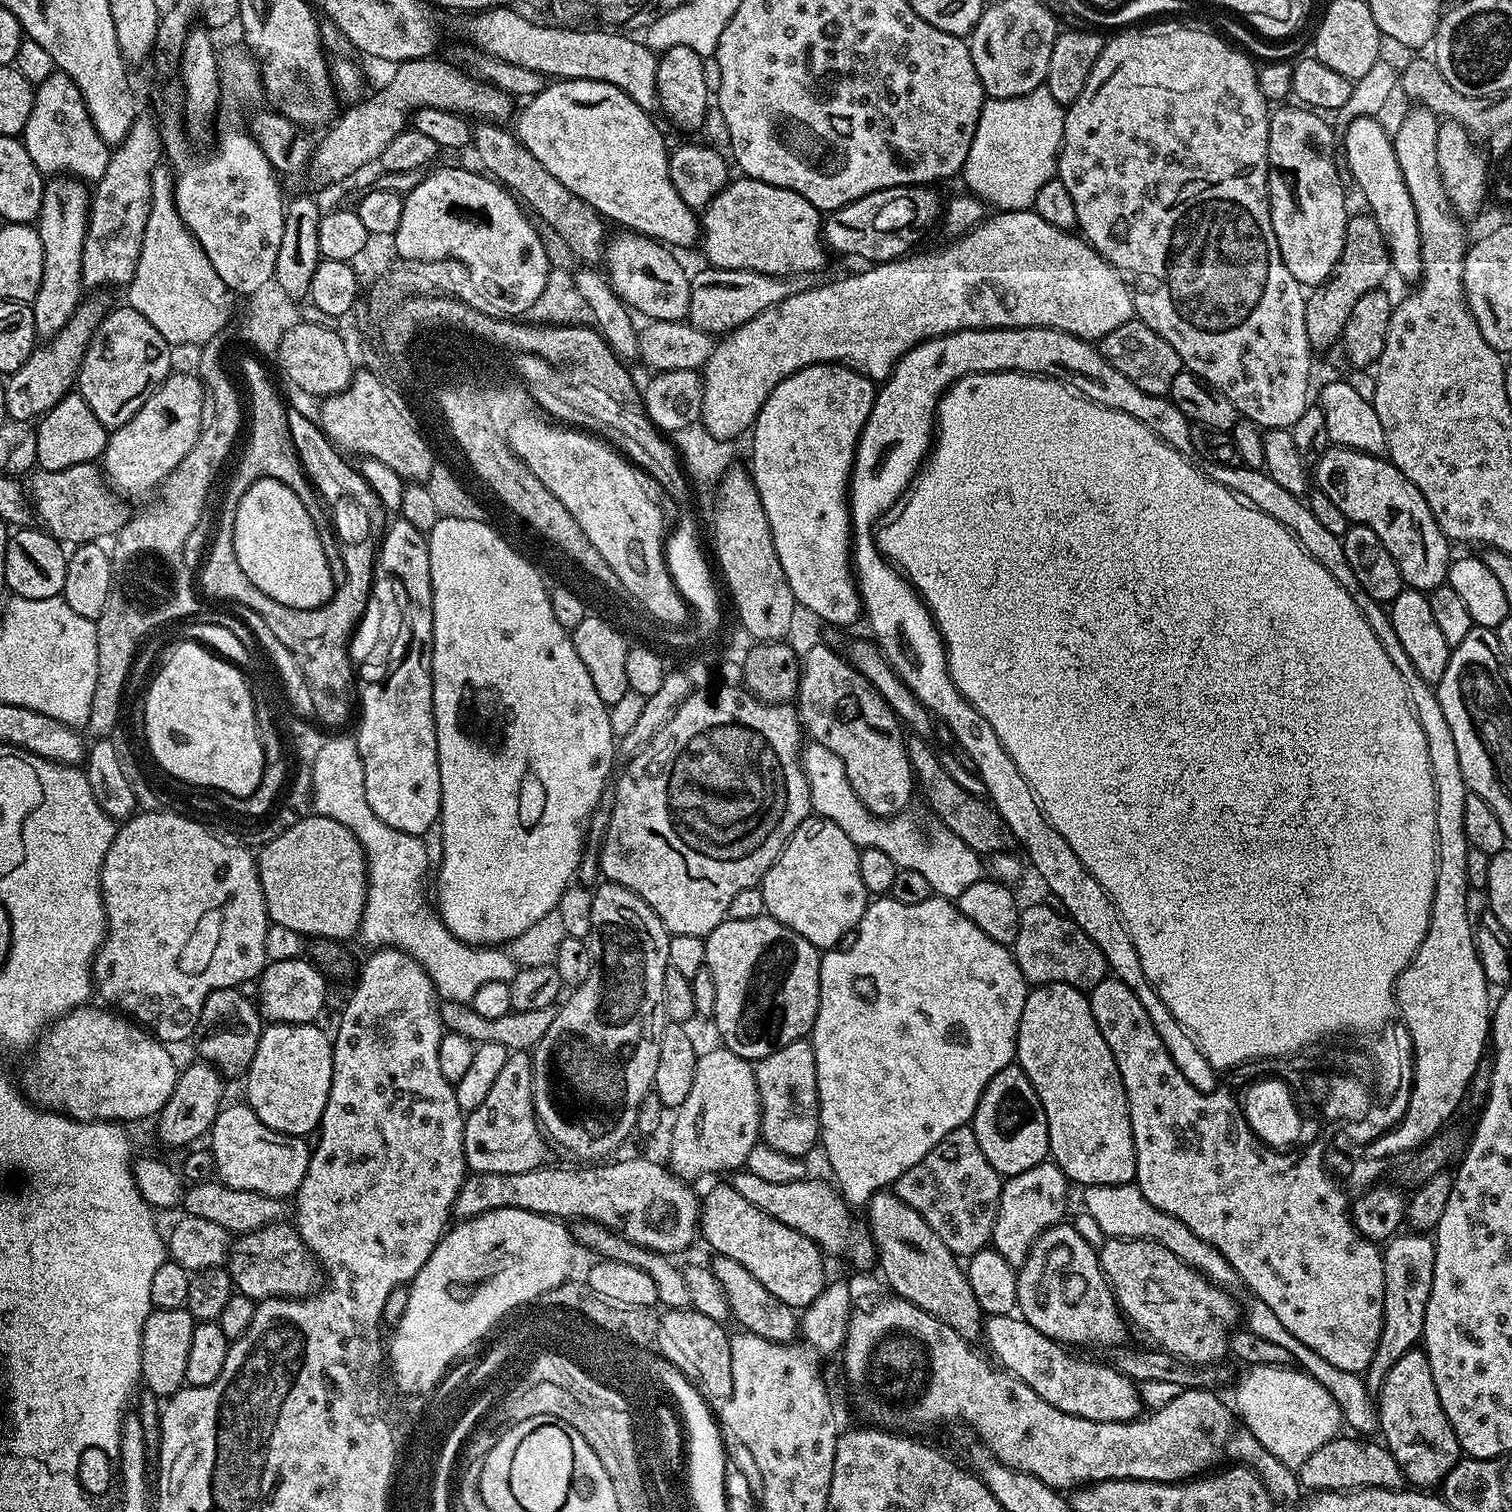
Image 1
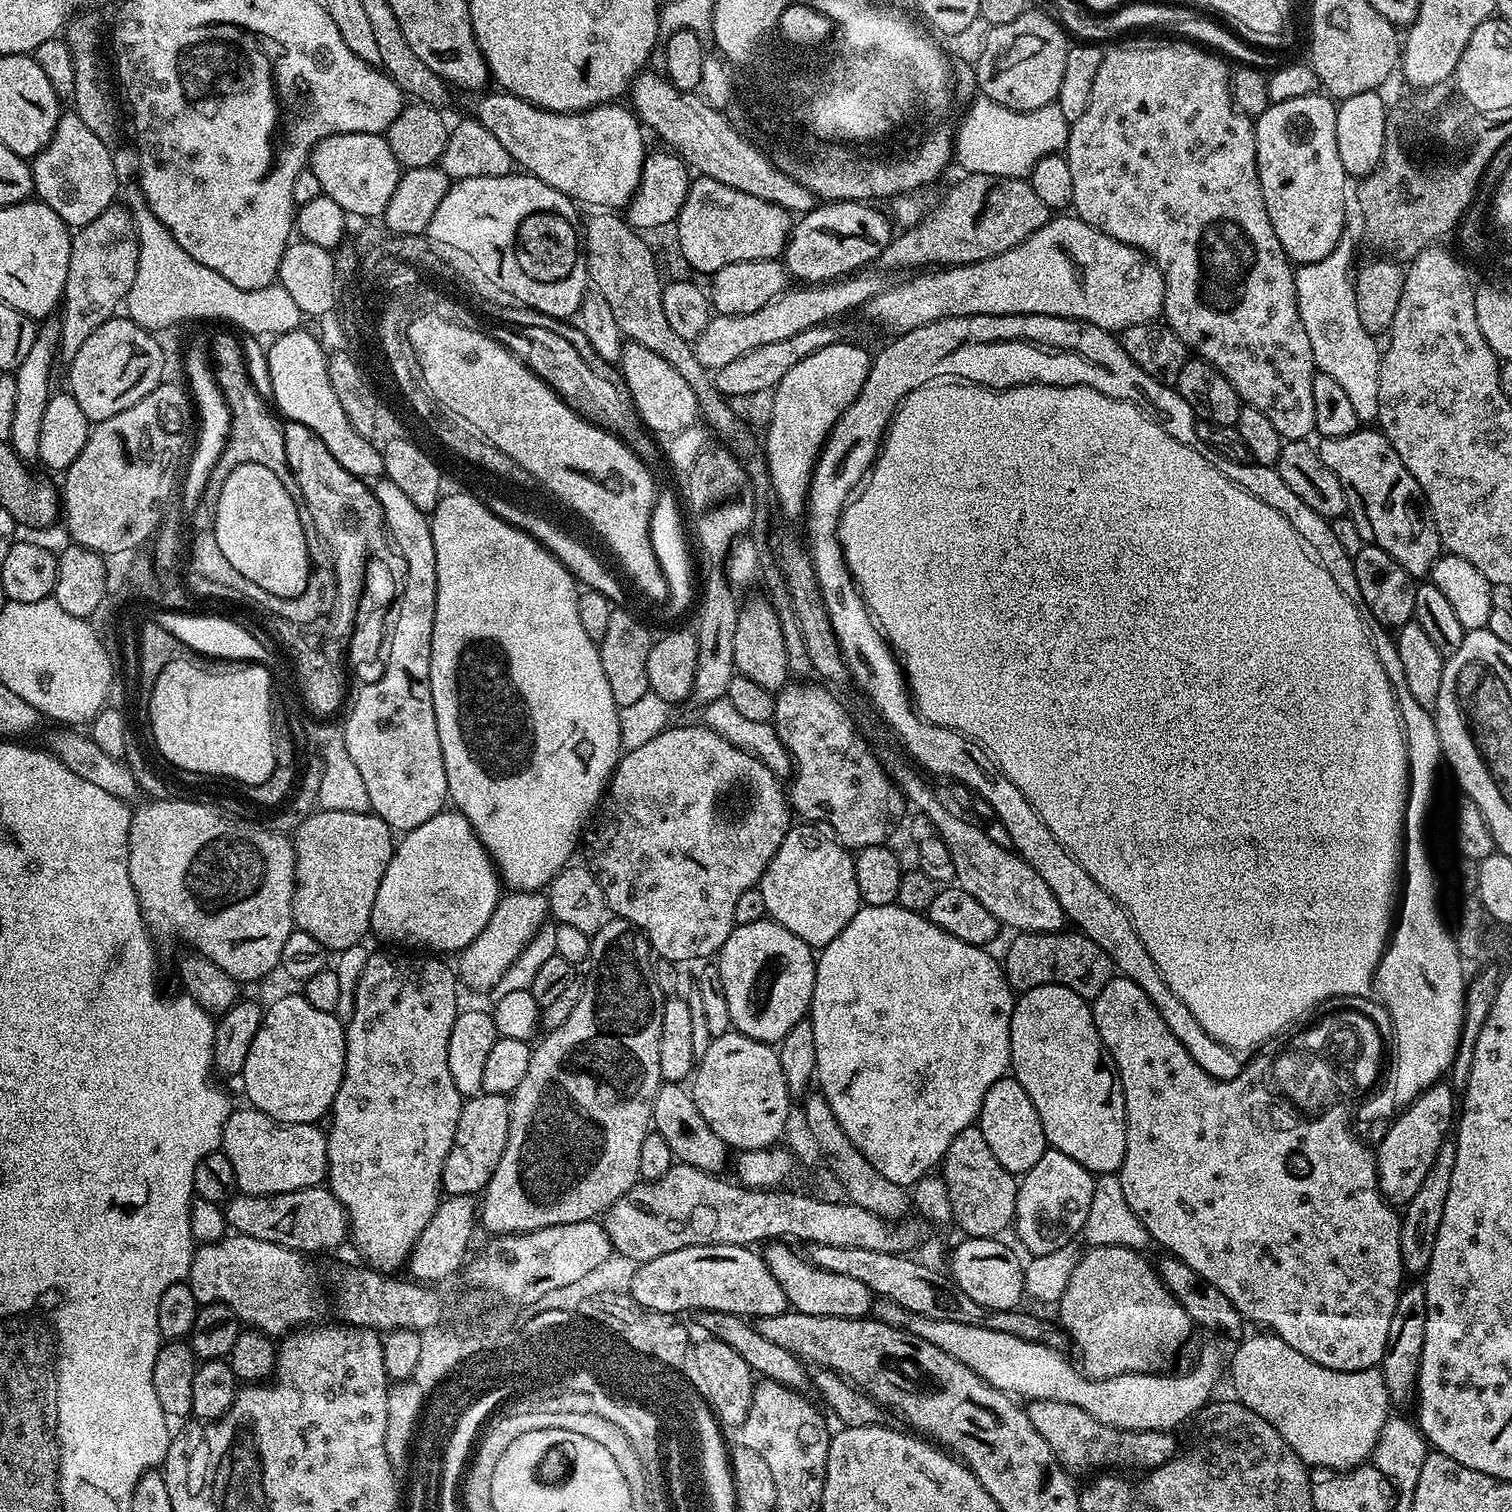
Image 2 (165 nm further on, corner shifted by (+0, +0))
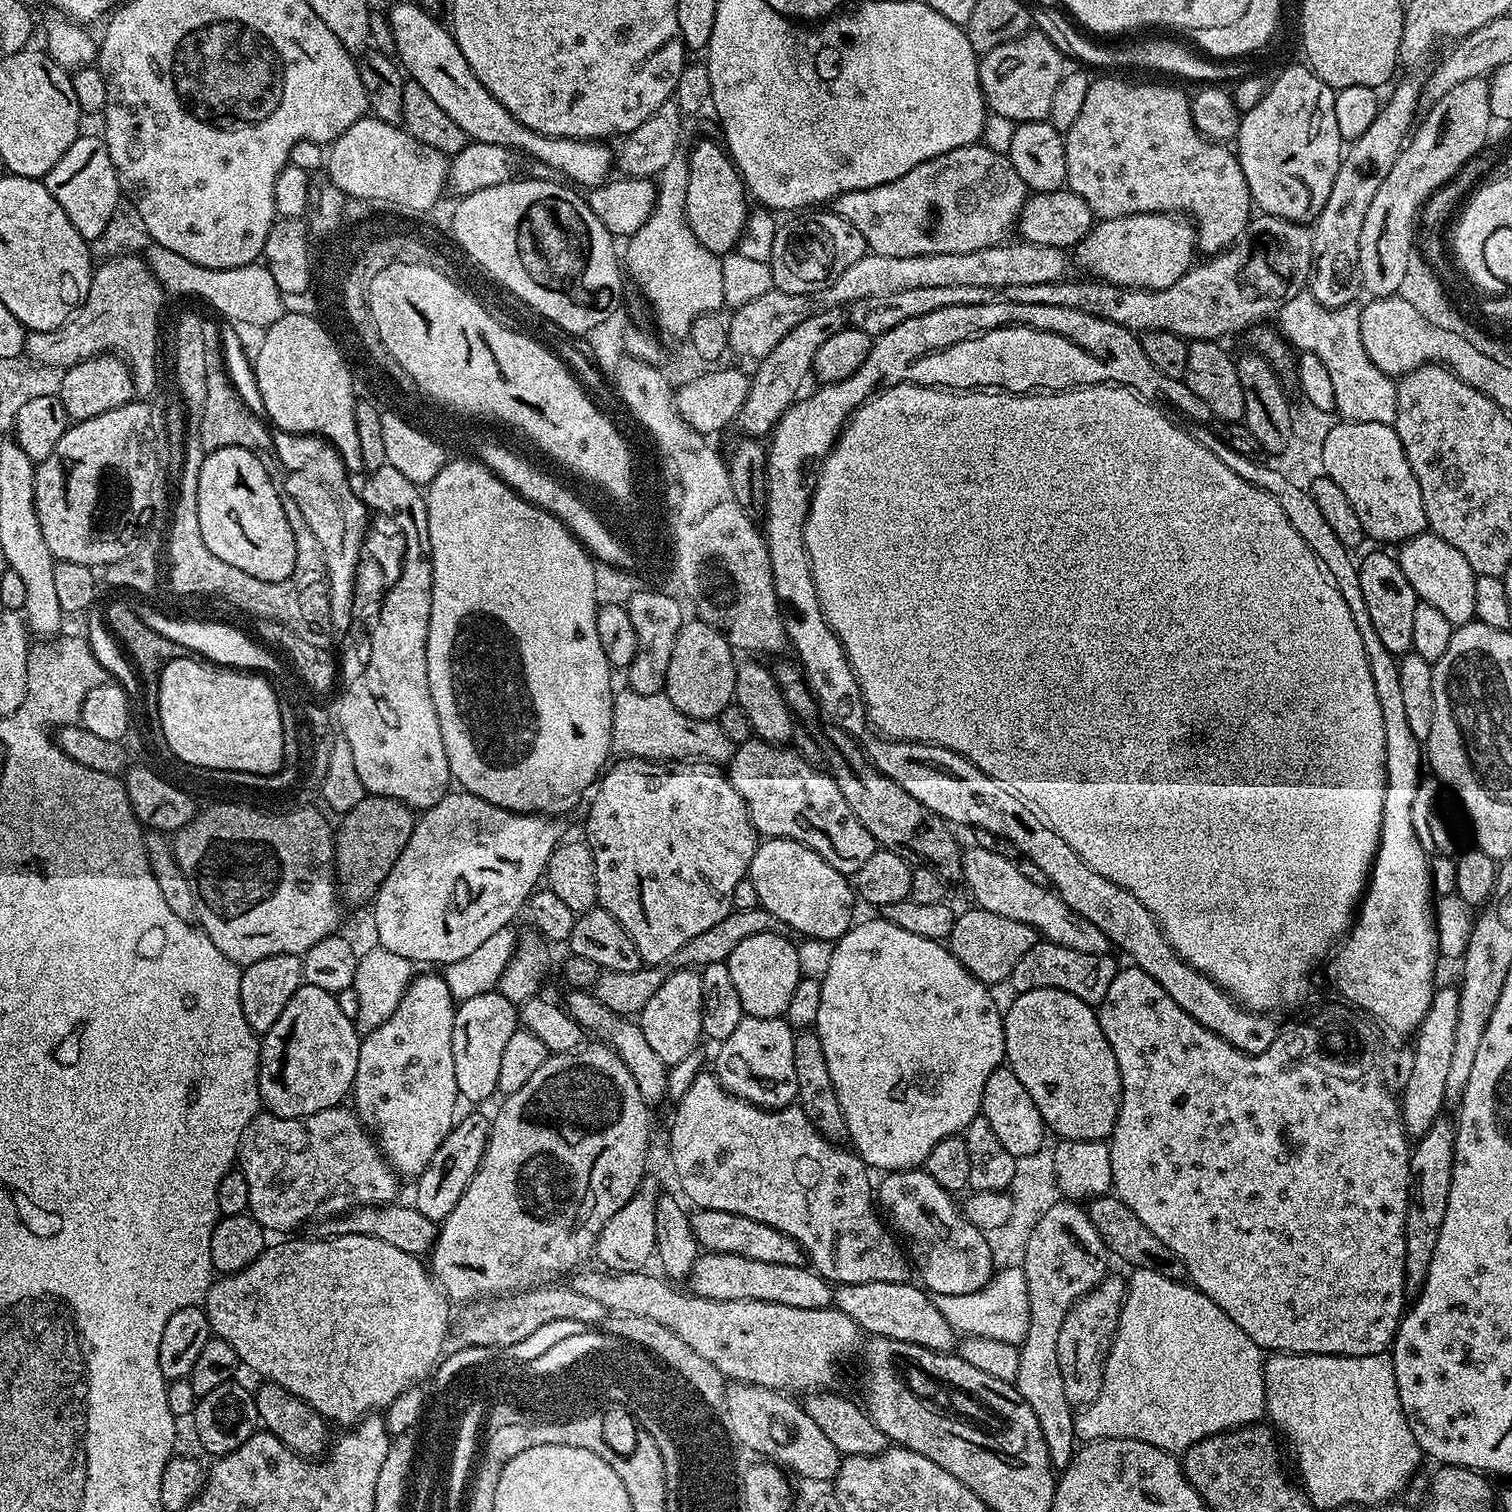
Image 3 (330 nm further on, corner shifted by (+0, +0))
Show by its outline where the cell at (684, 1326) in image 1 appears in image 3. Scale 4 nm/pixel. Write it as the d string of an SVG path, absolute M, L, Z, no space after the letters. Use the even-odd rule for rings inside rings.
M732 1382L724 1394L724 1431L734 1445L741 1444L760 1456L770 1456L781 1469L797 1472L808 1480L835 1481L842 1459L840 1452L822 1434L822 1426L791 1395L775 1388Z

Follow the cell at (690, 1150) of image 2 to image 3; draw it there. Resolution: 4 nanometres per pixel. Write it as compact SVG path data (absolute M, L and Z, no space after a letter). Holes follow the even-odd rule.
M572 990L567 994L569 996L566 1011L580 1023L581 1028L591 1035L593 1032L596 1035L593 1037L597 1041L603 1042L613 1052L617 1052L622 1062L626 1062L626 1070L634 1074L634 1082L638 1082L638 1094L642 1094L645 1104L655 1106L660 1099L665 1099L668 1091L669 1065L664 1064L662 1058L658 1058L658 1054L654 1054L654 1049L650 1047L650 1042L646 1042L646 1034L642 1034L639 1023L635 1019L614 1014L610 1006L598 1002L596 996L589 991Z

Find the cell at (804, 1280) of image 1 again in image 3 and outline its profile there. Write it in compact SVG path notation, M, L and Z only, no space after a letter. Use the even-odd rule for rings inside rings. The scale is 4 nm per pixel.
M894 1282L842 1284L835 1289L834 1307L842 1314L849 1316L860 1327L861 1333L867 1334L869 1337L885 1336L886 1338L894 1338L898 1342L910 1342L918 1346L926 1346L935 1352L951 1353L958 1340L957 1333L953 1331L950 1322L942 1316L937 1306L934 1306L931 1295L923 1287L917 1286L915 1288L914 1284L912 1282L906 1284L895 1284Z

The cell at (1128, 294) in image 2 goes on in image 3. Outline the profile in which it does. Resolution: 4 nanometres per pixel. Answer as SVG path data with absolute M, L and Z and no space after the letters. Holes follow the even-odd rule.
M1143 212L1093 223L1092 229L1076 245L1074 260L1088 271L1085 273L1089 277L1101 280L1105 284L1123 288L1145 288L1148 292L1157 292L1166 286L1174 286L1178 278L1188 273L1188 269L1194 264L1192 251L1195 253L1197 248L1198 233L1187 219L1171 212Z

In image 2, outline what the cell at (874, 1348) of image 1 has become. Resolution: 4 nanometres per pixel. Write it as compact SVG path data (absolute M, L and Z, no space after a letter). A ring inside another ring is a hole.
M1033 1400L1027 1405L1026 1411L1030 1422L1034 1422L1034 1428L1038 1430L1038 1434L1042 1434L1042 1438L1046 1438L1046 1443L1049 1444L1052 1453L1056 1455L1057 1462L1072 1474L1077 1474L1076 1472L1092 1472L1088 1474L1096 1474L1101 1470L1124 1470L1120 1468L1151 1470L1162 1466L1178 1451L1178 1440L1176 1444L1175 1438L1172 1437L1175 1435L1171 1431L1142 1430L1141 1432L1131 1432L1130 1430L1122 1430L1121 1428L1098 1422L1098 1418L1086 1414L1086 1410L1082 1410L1078 1406L1072 1406L1069 1403Z

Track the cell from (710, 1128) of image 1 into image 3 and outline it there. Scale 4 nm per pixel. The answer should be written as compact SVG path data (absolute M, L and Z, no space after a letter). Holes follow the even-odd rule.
M745 1016L742 1022L738 1022L734 1034L726 1038L719 1045L716 1052L716 1068L714 1075L720 1084L731 1096L737 1096L739 1100L747 1104L754 1104L757 1108L769 1110L784 1110L796 1099L796 1075L794 1074L794 1042L796 1036L794 1029L784 1018L754 1018Z

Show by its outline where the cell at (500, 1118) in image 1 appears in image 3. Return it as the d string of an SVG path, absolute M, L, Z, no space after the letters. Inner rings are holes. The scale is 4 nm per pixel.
M472 1110L469 1116L463 1116L453 1123L450 1134L442 1142L442 1146L434 1150L434 1158L430 1158L422 1174L414 1180L416 1184L414 1206L419 1214L435 1222L443 1222L450 1214L450 1210L458 1206L458 1198L462 1198L466 1186L470 1186L470 1178L474 1178L482 1162L482 1154L486 1150L486 1142L492 1129L489 1117L487 1115L484 1117L480 1110Z

